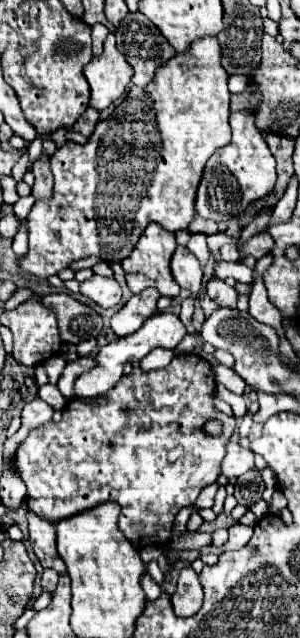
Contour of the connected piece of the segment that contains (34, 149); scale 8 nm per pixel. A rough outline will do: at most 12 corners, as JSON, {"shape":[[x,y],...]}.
{"shape":[[37,135],[29,145],[27,171],[39,158],[48,135]]}

